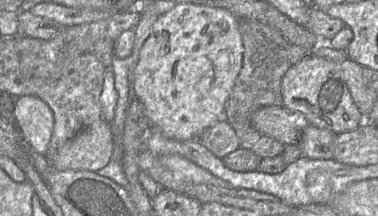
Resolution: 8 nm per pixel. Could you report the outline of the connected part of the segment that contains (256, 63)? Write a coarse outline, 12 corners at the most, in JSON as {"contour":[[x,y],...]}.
{"contour":[[238,19],[242,68],[224,119],[260,159],[285,145],[254,129],[251,114],[283,105],[282,77],[315,49]]}

